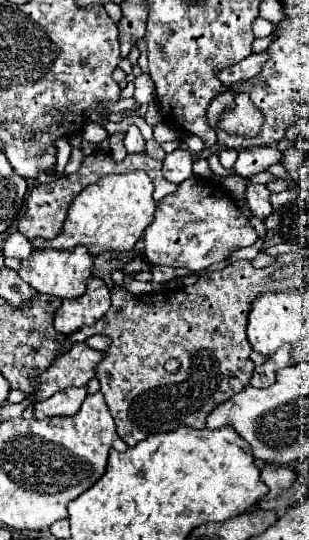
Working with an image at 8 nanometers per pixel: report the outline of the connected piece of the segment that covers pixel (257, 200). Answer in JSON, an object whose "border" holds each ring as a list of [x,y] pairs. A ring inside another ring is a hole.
{"border":[[[248,184],[248,190],[246,190],[246,202],[248,202],[248,208],[250,212],[256,216],[256,218],[266,218],[274,208],[272,204],[268,202],[268,196],[270,192],[266,190],[264,184]]]}

